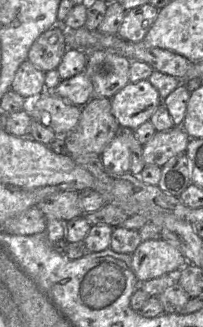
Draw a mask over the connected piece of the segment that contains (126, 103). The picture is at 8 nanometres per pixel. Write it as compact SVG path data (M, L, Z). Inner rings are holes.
M148 79L129 82L111 98L112 114L123 131L135 131L163 104Z

